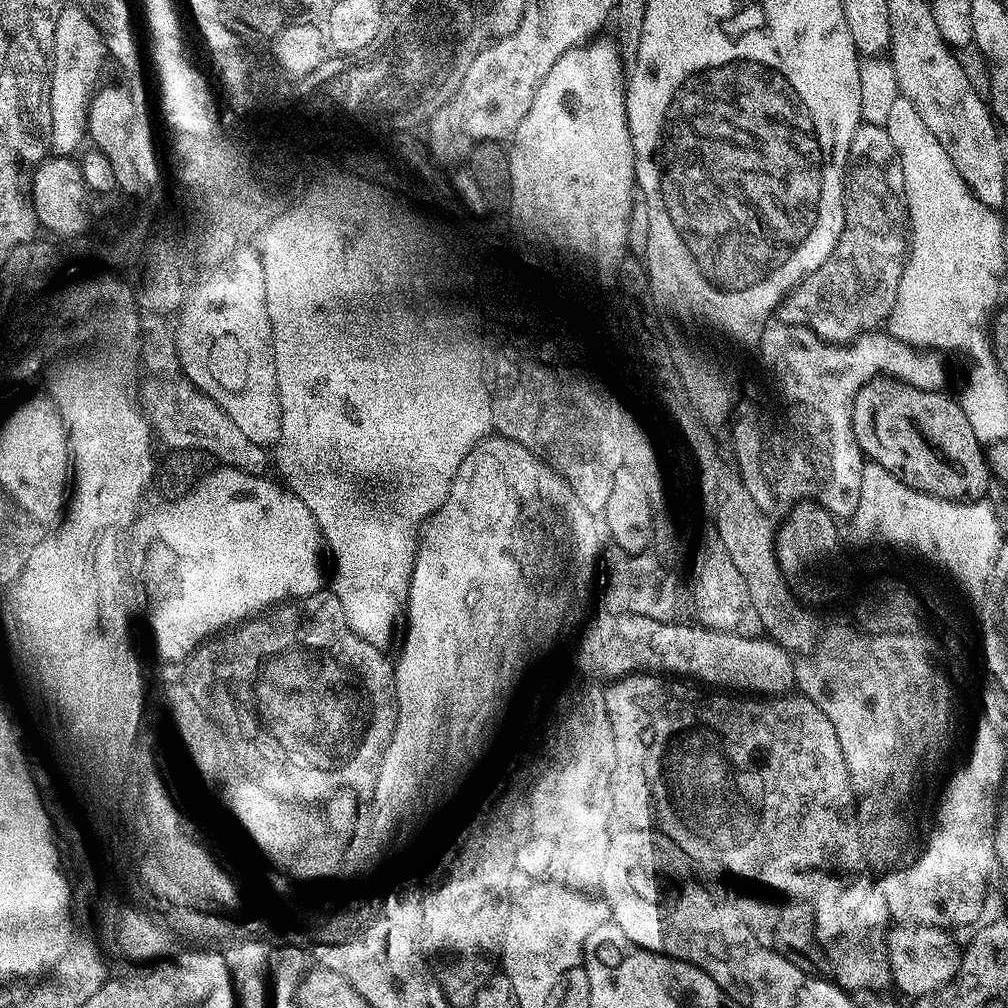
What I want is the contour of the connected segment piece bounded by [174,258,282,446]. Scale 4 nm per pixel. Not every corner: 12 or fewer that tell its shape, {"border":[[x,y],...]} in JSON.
{"border":[[228,260],[178,312],[181,369],[240,362],[207,395],[250,438],[282,430],[263,262]]}

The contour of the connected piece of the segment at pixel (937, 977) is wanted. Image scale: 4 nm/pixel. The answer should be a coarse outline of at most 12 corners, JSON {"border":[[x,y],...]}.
{"border":[[943,928],[893,931],[892,984],[929,997],[953,980],[961,949]]}

